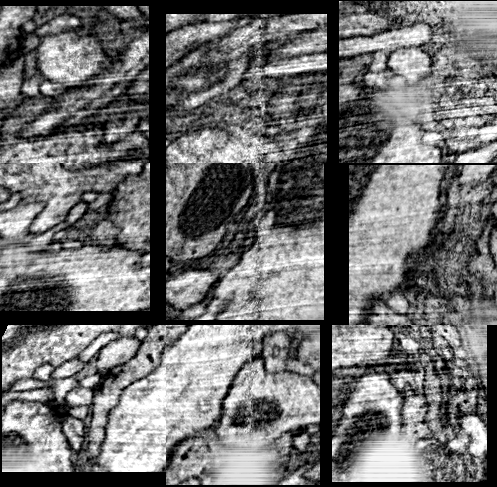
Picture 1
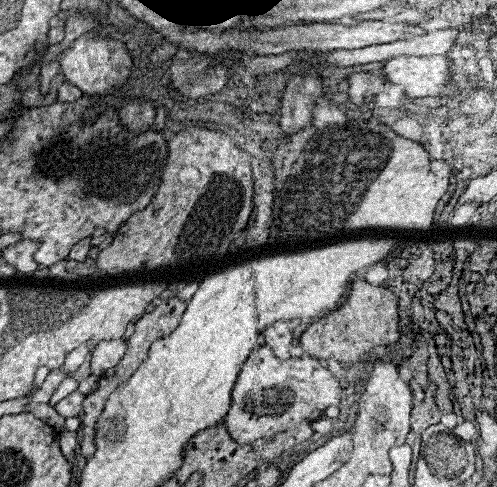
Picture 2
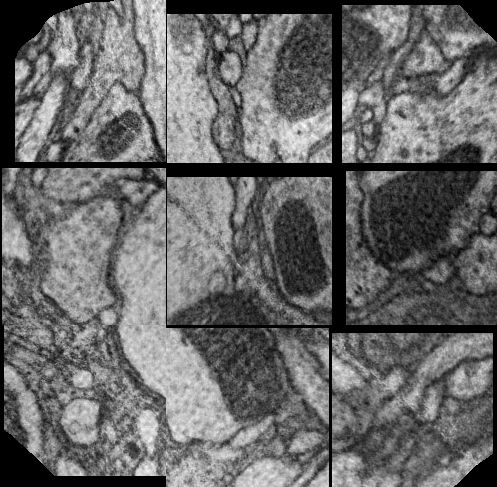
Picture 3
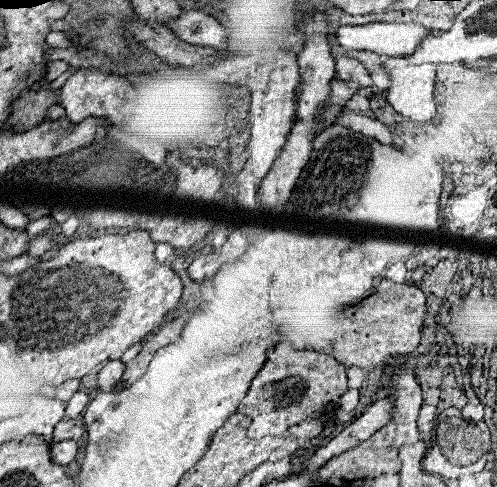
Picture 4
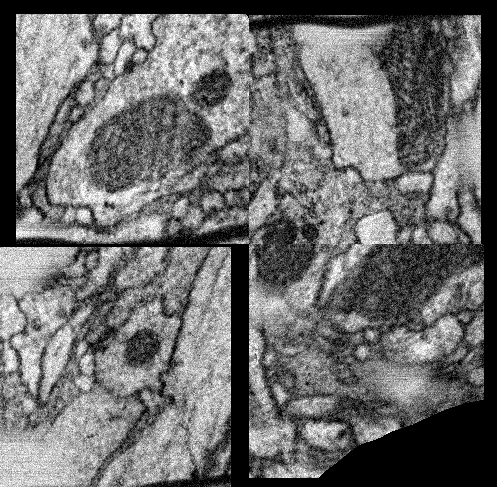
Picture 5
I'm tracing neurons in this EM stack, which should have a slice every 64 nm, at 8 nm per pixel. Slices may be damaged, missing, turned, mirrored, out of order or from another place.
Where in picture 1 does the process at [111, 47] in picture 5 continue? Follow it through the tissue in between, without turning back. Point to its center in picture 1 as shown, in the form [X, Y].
[61, 388]

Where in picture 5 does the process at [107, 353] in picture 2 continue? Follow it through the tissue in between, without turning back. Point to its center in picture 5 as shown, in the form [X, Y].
[83, 92]

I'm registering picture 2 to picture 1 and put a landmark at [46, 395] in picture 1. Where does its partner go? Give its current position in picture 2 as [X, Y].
[41, 403]

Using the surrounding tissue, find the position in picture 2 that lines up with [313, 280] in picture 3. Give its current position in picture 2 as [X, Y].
[221, 185]

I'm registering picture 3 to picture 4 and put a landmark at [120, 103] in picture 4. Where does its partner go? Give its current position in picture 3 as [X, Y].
[465, 276]

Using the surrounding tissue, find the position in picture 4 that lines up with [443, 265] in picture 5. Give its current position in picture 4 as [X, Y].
[62, 177]

